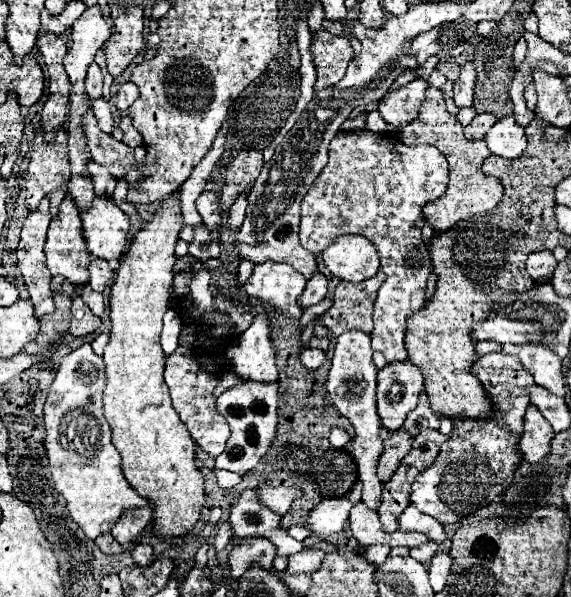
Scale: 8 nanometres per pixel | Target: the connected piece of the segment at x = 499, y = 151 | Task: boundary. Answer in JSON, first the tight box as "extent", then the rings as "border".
{"extent":[484,116,526,160],"border":[[[514,116],[500,118],[484,136],[488,150],[506,160],[518,158],[526,150],[526,134],[520,124],[516,124]]]}

